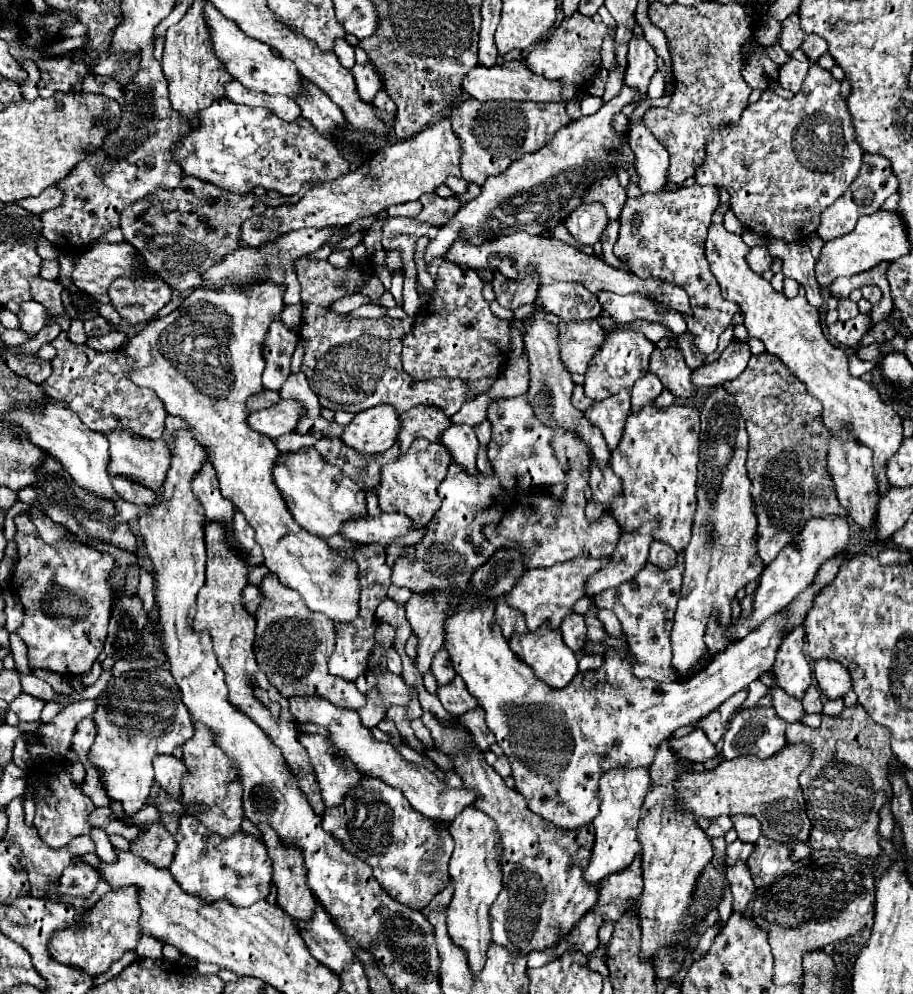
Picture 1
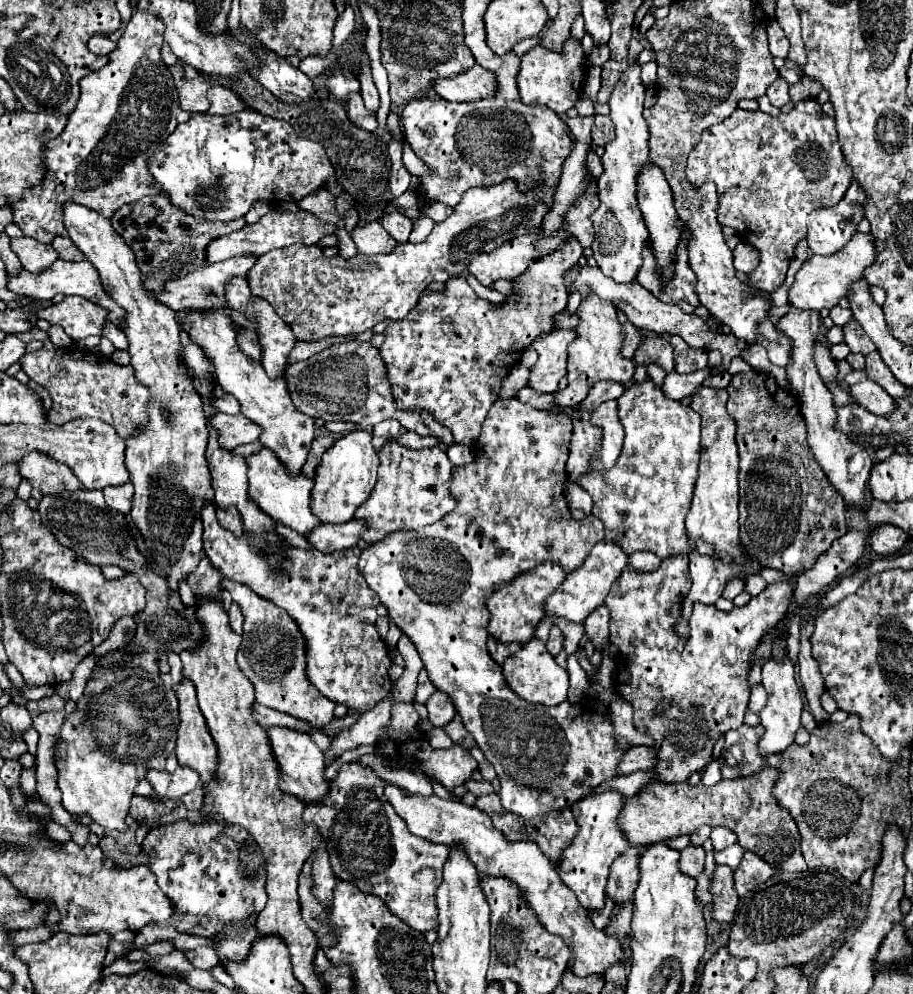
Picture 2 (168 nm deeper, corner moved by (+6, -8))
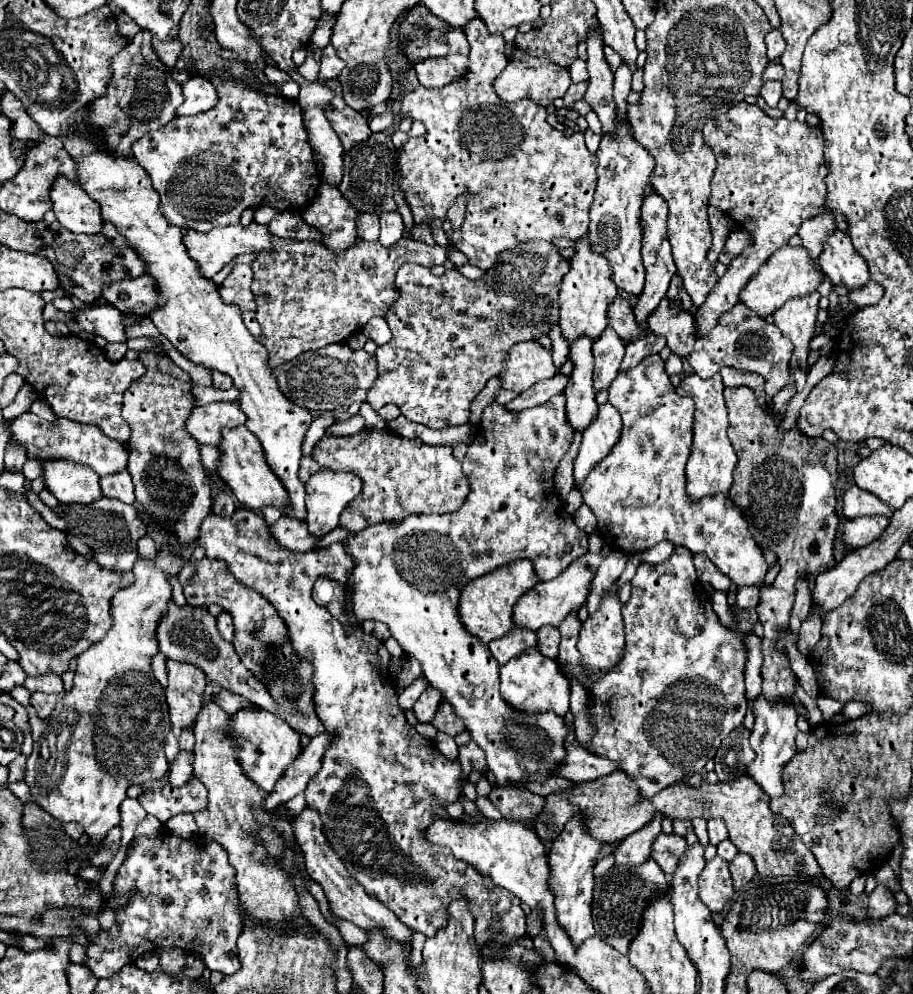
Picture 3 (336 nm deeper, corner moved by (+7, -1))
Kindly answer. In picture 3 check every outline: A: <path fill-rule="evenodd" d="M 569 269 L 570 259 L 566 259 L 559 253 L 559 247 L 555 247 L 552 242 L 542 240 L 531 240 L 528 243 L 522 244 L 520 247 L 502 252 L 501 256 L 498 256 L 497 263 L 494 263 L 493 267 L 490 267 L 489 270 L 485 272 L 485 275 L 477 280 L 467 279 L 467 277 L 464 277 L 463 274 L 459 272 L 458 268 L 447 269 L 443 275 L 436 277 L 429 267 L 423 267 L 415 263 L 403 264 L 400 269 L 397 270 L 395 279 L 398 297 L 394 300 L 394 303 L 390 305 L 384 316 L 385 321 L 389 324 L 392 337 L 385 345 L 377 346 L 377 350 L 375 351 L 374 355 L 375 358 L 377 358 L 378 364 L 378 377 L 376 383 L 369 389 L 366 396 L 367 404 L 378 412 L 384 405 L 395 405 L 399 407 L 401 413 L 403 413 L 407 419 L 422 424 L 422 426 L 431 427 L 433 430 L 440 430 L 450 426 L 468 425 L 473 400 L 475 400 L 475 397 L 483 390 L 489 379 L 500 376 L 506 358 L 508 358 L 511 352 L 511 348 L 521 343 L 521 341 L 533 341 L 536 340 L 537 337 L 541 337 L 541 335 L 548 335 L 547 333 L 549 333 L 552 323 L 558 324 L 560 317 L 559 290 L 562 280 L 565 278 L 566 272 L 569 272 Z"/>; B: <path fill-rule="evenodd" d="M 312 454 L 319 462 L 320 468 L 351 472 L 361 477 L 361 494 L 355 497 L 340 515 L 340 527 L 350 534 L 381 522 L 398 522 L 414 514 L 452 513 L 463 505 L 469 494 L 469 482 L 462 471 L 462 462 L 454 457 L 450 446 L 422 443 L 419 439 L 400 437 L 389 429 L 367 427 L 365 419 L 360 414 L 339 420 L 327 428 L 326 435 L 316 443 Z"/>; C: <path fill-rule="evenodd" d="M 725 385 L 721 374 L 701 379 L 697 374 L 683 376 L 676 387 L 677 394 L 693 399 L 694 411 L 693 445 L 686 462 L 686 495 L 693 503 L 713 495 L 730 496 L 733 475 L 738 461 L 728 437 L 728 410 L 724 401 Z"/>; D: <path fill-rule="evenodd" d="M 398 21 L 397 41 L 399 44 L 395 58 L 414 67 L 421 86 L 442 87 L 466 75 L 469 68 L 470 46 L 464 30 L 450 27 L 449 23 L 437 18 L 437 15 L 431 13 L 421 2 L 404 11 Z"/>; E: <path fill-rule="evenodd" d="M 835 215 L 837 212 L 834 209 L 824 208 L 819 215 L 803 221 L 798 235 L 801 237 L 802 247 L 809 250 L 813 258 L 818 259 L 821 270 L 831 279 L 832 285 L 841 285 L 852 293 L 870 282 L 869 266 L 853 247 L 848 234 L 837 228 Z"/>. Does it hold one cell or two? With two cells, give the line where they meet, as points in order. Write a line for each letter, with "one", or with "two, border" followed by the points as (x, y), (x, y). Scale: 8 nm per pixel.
A: one
B: two, border (366, 426), (354, 434), (326, 435)
C: one
D: two, border (467, 56), (461, 53), (452, 53), (439, 57), (428, 57), (421, 59), (413, 66)
E: two, border (837, 229), (825, 240), (824, 248), (818, 255), (818, 258)

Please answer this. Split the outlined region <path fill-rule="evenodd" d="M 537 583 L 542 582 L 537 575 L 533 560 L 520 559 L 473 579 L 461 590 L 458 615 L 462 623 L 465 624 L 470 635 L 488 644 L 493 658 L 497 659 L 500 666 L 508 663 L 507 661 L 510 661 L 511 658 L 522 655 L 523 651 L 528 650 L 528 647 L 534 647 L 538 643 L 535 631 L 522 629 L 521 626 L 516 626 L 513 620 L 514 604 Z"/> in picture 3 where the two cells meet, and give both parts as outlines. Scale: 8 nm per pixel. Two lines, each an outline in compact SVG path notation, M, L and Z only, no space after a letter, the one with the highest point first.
M515 560L467 583L461 590L458 615L460 615L460 619L470 635L478 637L482 643L489 644L490 641L501 639L506 633L512 631L515 626L513 620L514 604L537 583L542 582L537 575L533 560Z
M515 625L512 631L506 633L501 639L490 641L488 647L493 653L493 658L497 659L500 666L503 666L511 658L522 655L528 647L536 646L536 643L538 643L538 638L535 631L522 629L521 626Z

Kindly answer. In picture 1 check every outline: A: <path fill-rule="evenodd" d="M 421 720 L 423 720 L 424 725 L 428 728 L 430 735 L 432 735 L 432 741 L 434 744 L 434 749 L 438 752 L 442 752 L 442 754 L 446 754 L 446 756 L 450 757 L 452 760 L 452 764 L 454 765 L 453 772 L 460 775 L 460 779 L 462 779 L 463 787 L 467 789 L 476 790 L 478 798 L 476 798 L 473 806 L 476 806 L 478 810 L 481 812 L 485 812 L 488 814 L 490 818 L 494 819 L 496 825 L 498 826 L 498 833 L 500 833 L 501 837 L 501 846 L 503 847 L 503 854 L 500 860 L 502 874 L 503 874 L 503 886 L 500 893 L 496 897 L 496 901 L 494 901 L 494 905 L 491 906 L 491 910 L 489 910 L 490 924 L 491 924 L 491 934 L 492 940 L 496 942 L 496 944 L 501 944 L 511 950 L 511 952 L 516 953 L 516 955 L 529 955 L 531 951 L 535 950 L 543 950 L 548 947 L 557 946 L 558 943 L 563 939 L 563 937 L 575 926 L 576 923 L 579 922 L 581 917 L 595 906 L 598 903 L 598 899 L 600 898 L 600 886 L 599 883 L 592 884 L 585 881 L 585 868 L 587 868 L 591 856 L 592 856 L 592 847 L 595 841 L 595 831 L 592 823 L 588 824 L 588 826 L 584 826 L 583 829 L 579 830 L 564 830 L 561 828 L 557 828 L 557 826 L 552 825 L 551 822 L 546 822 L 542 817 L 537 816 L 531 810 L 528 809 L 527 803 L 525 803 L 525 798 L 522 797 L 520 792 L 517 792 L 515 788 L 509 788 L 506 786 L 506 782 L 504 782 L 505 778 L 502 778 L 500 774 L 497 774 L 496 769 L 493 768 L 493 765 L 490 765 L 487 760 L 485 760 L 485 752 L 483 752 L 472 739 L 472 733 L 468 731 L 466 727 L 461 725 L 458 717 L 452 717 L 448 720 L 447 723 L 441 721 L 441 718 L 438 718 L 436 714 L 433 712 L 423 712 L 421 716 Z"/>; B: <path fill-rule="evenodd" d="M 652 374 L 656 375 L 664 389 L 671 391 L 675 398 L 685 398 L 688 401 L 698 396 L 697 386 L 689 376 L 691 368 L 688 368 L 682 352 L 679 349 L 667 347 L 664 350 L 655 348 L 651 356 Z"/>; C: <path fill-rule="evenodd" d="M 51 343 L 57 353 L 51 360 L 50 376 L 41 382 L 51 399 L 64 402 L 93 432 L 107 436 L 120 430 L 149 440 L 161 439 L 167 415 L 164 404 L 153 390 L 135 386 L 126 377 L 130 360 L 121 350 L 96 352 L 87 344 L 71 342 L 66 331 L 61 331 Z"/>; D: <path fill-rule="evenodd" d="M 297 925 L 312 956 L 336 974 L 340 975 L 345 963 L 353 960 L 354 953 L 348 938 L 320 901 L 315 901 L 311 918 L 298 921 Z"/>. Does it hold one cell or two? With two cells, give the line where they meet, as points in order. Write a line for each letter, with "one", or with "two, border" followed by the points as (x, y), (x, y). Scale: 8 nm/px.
A: one
B: one
C: one
D: one

